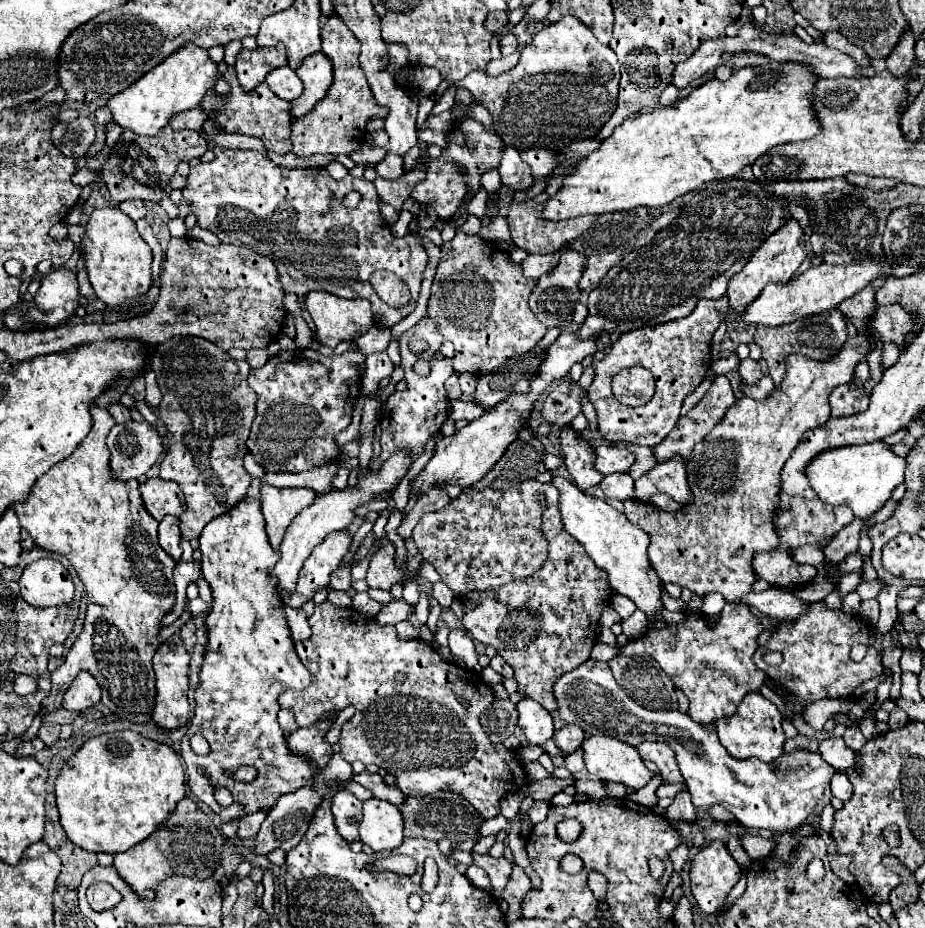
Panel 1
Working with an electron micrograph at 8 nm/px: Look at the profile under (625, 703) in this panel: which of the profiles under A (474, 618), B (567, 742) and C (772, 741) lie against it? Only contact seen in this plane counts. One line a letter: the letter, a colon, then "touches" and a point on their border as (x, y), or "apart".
A: touches (561, 675)
B: touches (579, 727)
C: touches (743, 758)

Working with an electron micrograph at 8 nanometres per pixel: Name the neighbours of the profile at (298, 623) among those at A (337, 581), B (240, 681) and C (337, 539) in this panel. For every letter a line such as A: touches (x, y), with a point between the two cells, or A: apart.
A: apart
B: touches (287, 624)
C: touches (292, 606)

